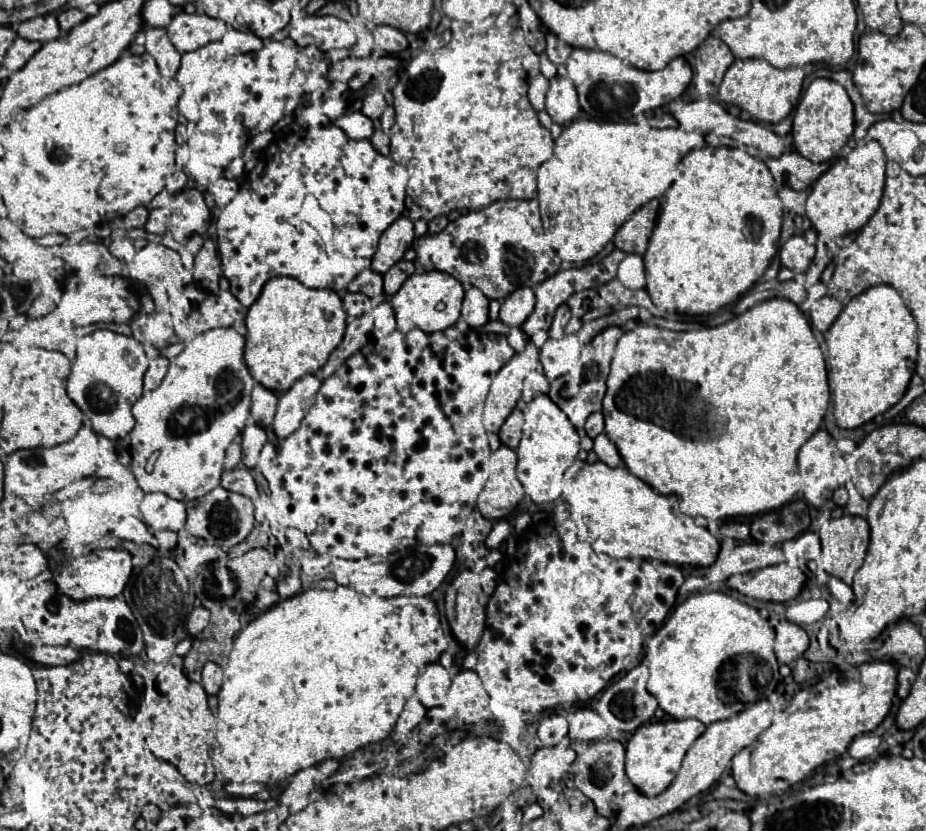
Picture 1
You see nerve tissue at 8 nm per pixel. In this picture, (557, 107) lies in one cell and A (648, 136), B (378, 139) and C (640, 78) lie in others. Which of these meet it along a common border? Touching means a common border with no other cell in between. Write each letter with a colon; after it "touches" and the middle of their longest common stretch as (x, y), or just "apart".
A: touches (572, 119)
B: apart
C: touches (576, 91)

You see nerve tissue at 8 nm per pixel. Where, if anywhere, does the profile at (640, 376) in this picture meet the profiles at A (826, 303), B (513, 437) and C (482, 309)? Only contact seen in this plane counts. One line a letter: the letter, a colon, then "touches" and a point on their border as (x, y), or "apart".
A: touches (811, 322)
B: apart
C: apart

